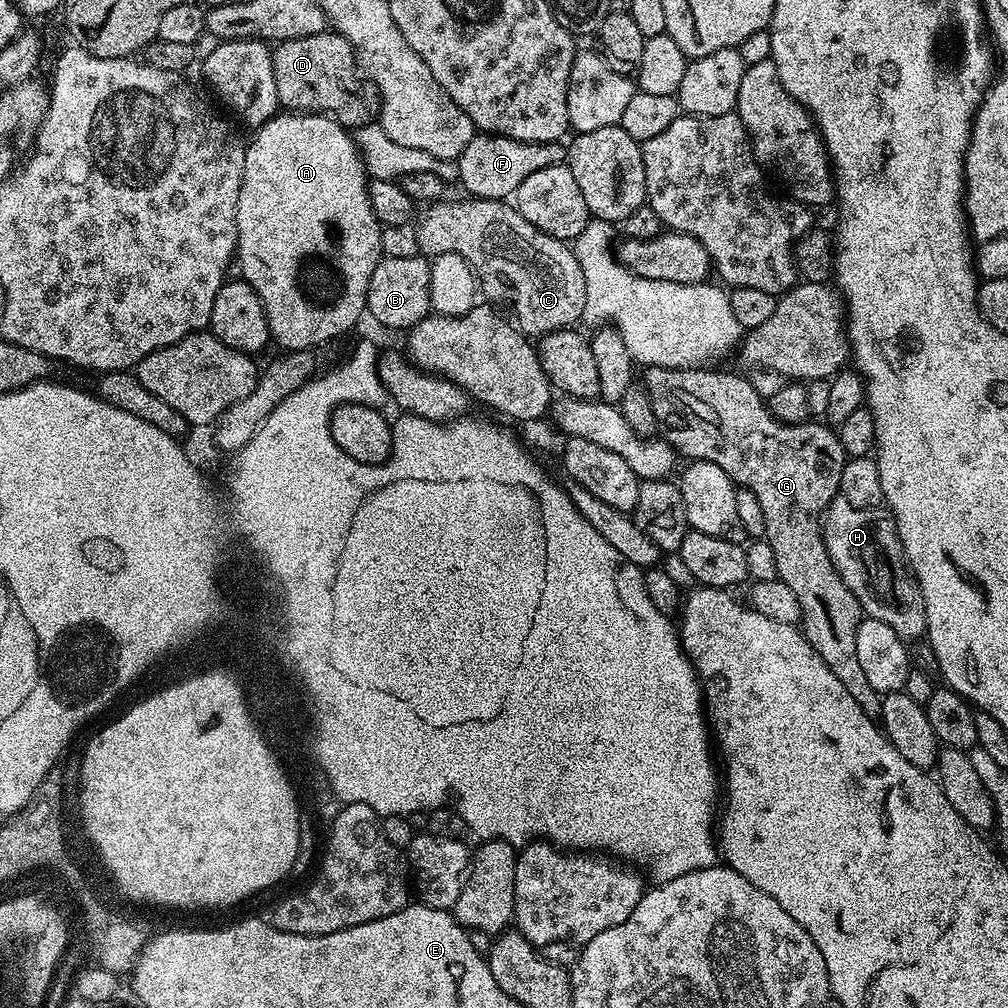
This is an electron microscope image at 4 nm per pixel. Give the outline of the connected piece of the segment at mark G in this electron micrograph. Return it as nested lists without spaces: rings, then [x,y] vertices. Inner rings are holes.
[[[708,366],[649,367],[645,371],[648,373],[642,384],[653,404],[659,435],[681,457],[688,456],[689,461],[709,460],[714,462],[714,466],[722,466],[733,484],[749,488],[756,495],[762,505],[762,515],[766,517],[763,539],[767,540],[770,550],[774,550],[774,558],[778,558],[778,579],[786,582],[798,598],[800,624],[805,638],[822,662],[834,670],[838,682],[854,694],[854,702],[862,706],[864,713],[873,718],[879,717],[881,693],[875,692],[870,682],[866,682],[866,674],[858,663],[858,626],[862,619],[860,603],[854,594],[850,594],[838,570],[834,570],[834,562],[830,562],[820,521],[828,505],[836,499],[842,482],[846,457],[839,435],[824,422],[783,424],[775,420],[765,397],[760,395],[751,379],[748,381],[746,377],[735,376],[732,372],[711,372],[710,369]]]

